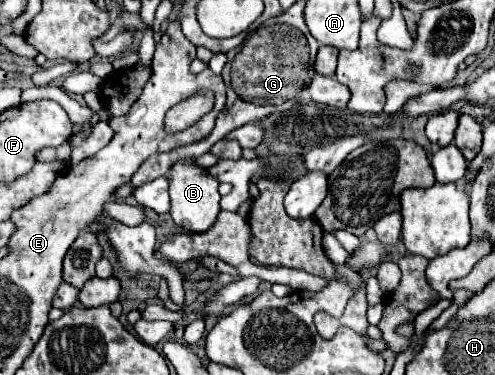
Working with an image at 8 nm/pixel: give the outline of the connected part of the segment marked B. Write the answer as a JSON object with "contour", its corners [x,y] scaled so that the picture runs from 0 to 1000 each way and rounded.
{"contour":[[[388,424],[356,435],[343,451],[339,472],[343,472],[343,531],[347,531],[343,573],[347,573],[352,595],[388,621],[420,616],[444,568],[444,515],[440,515],[444,488],[432,483],[432,472],[424,472],[416,461],[416,451],[396,445],[388,435]]]}

